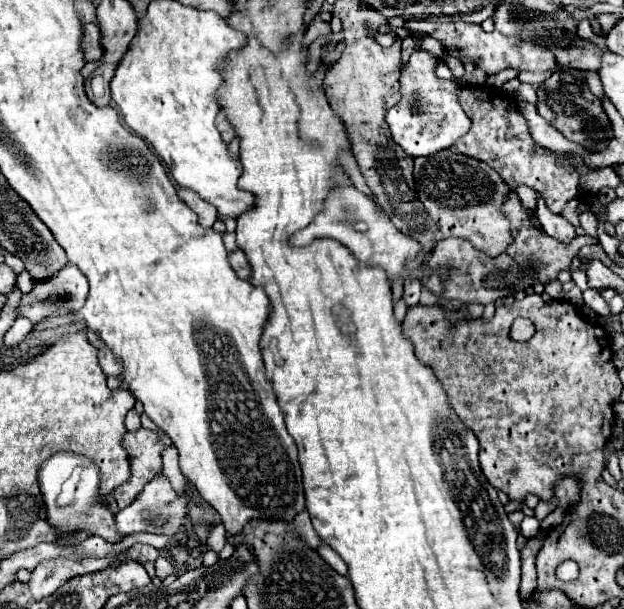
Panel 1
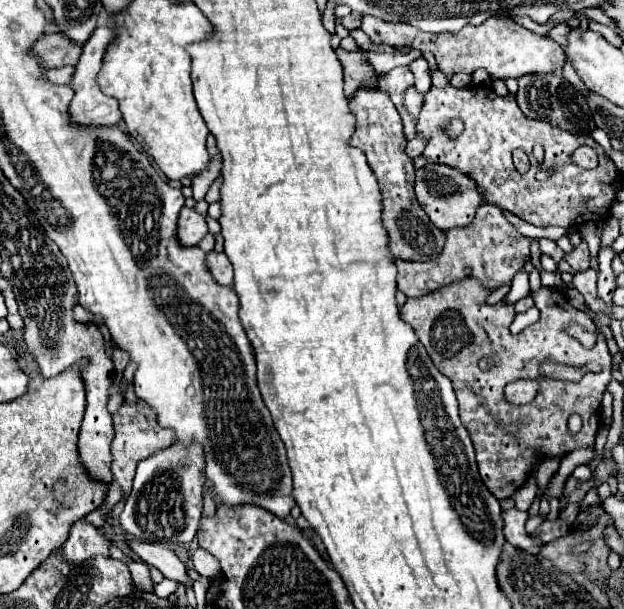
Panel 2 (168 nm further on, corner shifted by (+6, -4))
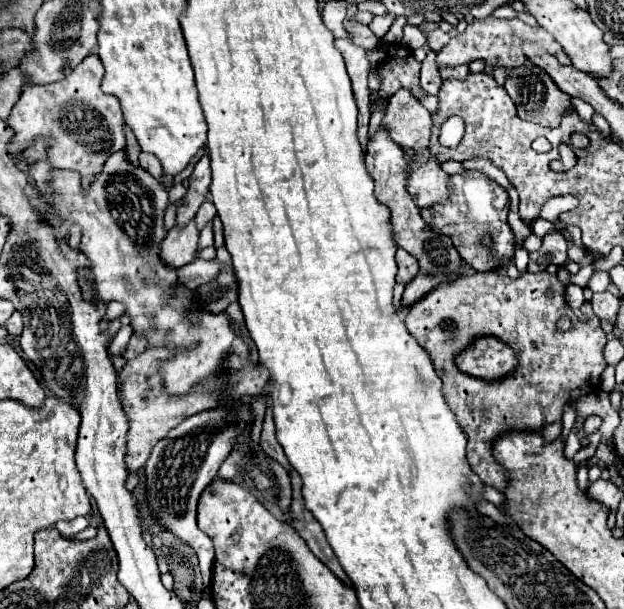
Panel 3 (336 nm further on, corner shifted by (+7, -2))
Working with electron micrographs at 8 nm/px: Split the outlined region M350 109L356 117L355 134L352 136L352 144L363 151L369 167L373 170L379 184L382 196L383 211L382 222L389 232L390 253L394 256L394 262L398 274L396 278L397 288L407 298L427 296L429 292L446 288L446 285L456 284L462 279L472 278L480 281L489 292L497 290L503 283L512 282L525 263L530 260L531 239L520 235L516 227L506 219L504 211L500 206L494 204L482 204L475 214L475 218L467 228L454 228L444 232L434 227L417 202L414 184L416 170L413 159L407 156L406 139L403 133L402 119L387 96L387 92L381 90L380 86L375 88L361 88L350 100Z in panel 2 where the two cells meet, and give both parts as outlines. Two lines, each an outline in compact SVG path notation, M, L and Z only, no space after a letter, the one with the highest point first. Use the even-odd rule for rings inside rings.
M380 86L361 88L350 100L350 109L356 117L355 134L352 144L363 151L369 167L373 170L382 196L382 222L389 232L390 253L394 258L406 261L429 262L443 252L446 232L434 227L417 202L414 184L416 170L413 159L407 156L406 139L402 119Z
M482 204L467 228L454 228L446 232L443 252L429 262L406 261L394 258L398 274L397 288L407 298L427 296L429 292L446 288L462 279L480 281L489 292L503 283L512 282L525 263L530 260L531 239L520 235L516 227L506 219L500 206Z

